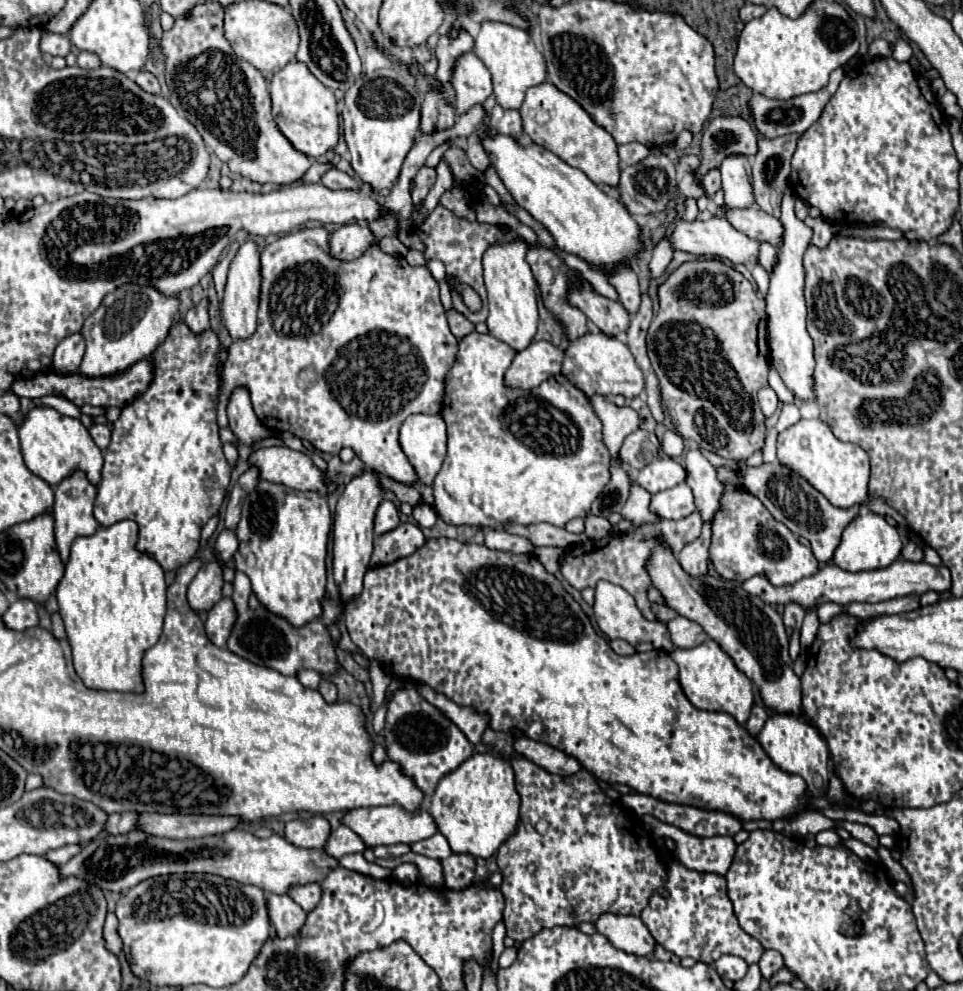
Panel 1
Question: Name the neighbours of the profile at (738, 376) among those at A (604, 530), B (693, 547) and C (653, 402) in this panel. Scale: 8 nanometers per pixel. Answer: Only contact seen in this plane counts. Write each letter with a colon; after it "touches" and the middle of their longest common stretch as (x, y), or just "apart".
A: apart
B: apart
C: touches (660, 393)

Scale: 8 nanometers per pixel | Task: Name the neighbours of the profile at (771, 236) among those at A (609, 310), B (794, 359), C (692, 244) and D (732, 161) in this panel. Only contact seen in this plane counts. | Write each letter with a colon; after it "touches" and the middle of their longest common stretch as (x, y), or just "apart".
A: apart
B: touches (780, 232)
C: touches (736, 228)
D: touches (738, 207)

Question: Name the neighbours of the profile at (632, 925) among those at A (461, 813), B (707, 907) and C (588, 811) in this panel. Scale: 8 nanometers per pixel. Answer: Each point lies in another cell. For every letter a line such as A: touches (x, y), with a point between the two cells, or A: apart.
A: apart
B: touches (647, 928)
C: touches (614, 914)

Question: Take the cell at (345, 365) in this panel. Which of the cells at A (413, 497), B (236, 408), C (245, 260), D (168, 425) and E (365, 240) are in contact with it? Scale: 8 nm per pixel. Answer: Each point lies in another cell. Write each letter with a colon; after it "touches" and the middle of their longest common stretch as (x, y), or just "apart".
A: touches (395, 480)
B: touches (251, 406)
C: touches (258, 301)
D: touches (218, 400)
E: touches (345, 260)

